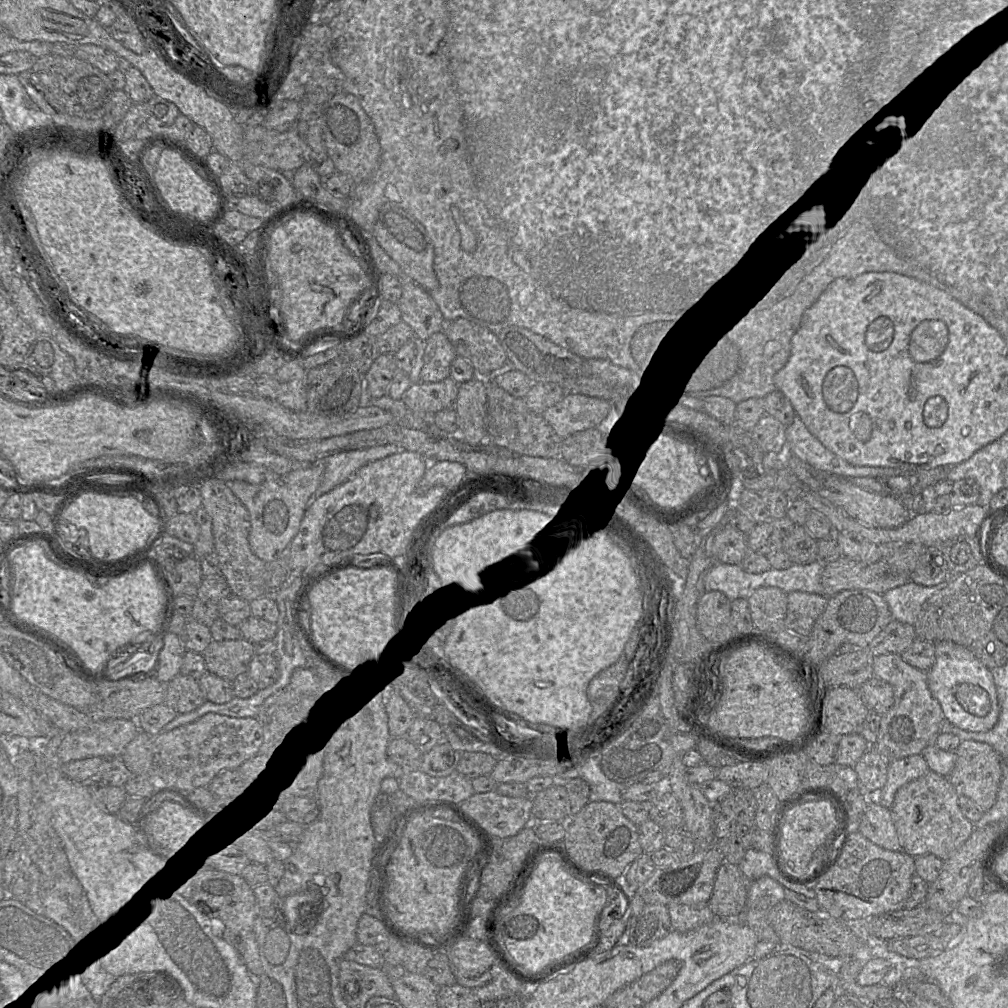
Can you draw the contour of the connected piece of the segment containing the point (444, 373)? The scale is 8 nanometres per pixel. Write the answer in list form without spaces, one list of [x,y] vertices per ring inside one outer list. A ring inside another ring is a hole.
[[[443,331],[434,333],[425,341],[420,381],[435,383],[450,377],[450,366],[458,356]]]

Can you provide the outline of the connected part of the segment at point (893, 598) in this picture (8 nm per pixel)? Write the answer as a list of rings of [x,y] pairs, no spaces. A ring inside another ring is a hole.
[[[912,581],[892,588],[883,597],[889,607],[892,619],[914,625],[921,605],[933,594],[944,589],[950,581],[945,581],[934,586],[922,586]]]

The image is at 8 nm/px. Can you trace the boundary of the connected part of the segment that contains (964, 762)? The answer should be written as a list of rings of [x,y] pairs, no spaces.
[[[964,740],[955,751],[956,762],[948,776],[958,796],[970,798],[982,812],[988,811],[996,802],[1002,779],[1002,760],[992,746],[987,743]]]

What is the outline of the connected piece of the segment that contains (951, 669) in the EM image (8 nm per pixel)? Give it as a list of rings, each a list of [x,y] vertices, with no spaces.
[[[951,641],[934,643],[935,661],[926,672],[927,684],[940,703],[945,719],[966,731],[985,732],[993,728],[998,721],[999,704],[990,669],[964,646]]]

